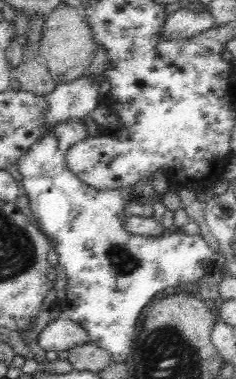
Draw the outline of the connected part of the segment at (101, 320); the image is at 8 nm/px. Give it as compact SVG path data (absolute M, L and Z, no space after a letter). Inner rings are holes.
M86 120L66 121L56 125L50 133L44 135L30 146L17 159L22 179L19 181L25 189L36 225L46 237L54 243L59 263L66 271L66 285L64 295L66 301L61 303L59 310L63 318L70 319L88 334L88 343L106 349L111 357L111 363L127 363L130 351L134 349L132 339L136 333L136 323L146 305L160 291L168 287L179 285L198 285L202 277L212 274L218 269L215 261L216 255L202 236L186 235L177 231L152 236L132 235L123 230L123 219L126 215L122 212L122 205L134 199L132 189L124 191L104 190L98 191L82 183L67 166L65 155L68 150L86 136Z

